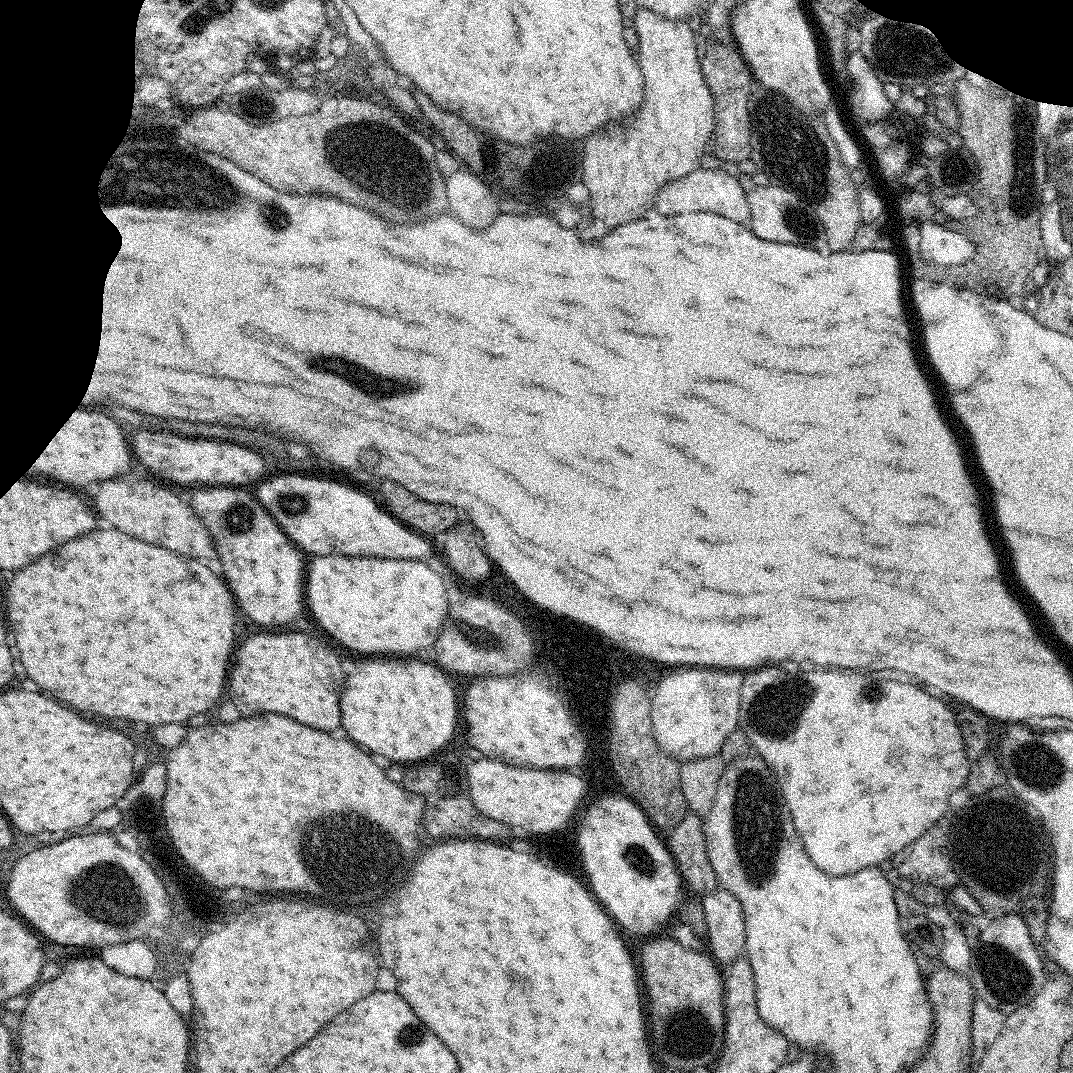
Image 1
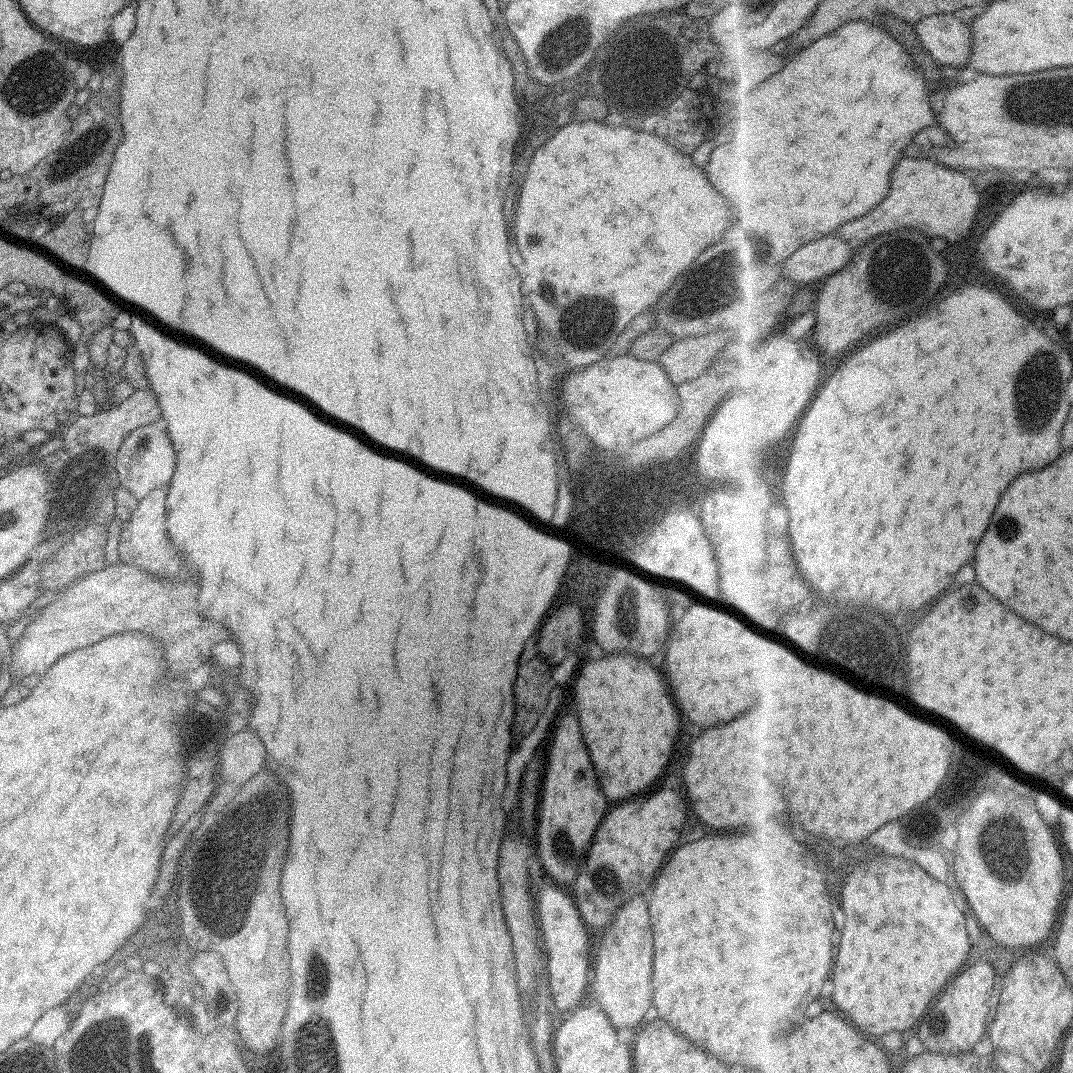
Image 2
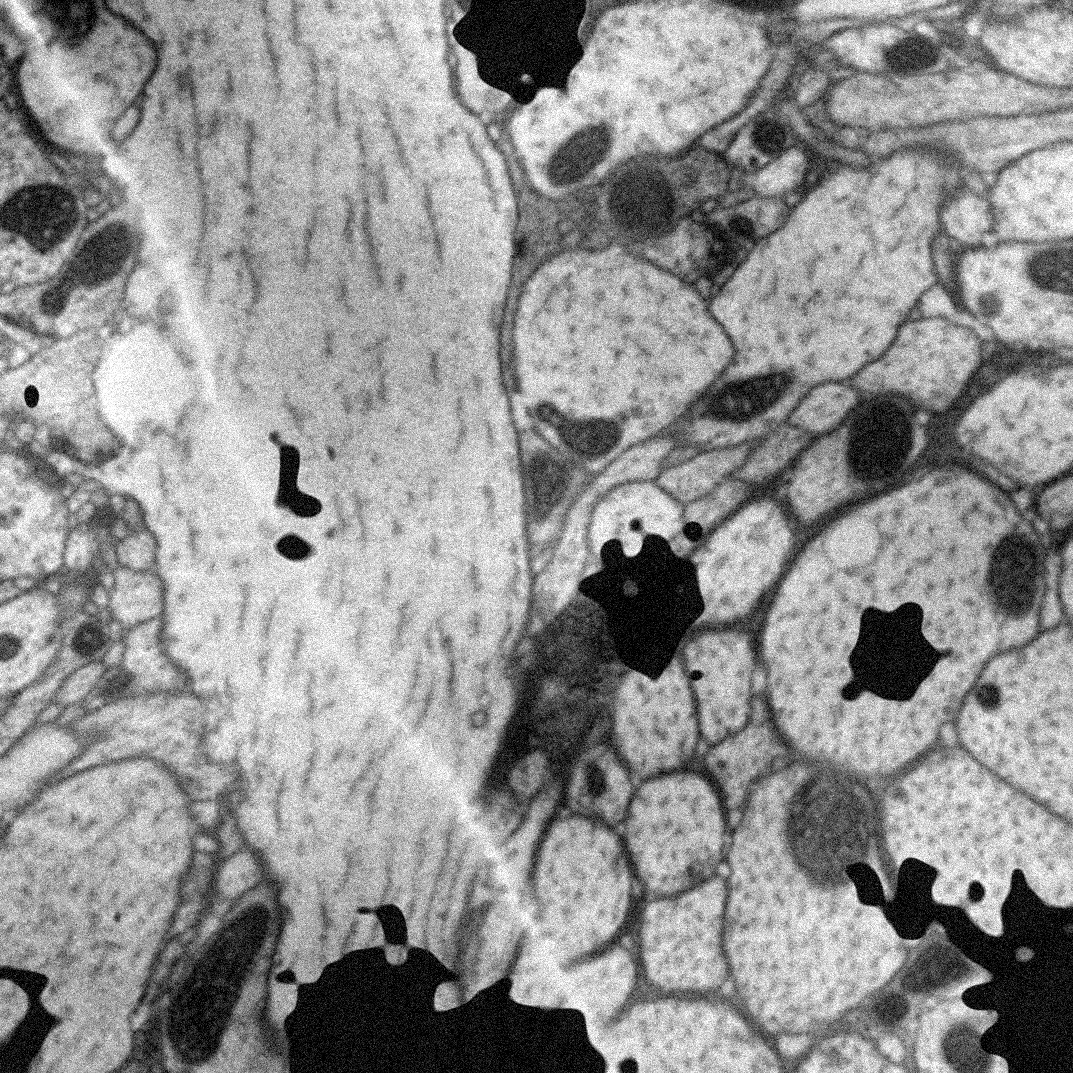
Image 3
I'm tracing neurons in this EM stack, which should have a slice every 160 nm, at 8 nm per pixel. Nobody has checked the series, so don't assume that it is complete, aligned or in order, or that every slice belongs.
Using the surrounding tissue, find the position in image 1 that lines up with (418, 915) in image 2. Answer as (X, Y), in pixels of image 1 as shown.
(266, 329)

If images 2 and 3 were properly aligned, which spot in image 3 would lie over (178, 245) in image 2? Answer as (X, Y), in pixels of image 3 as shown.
(192, 360)

